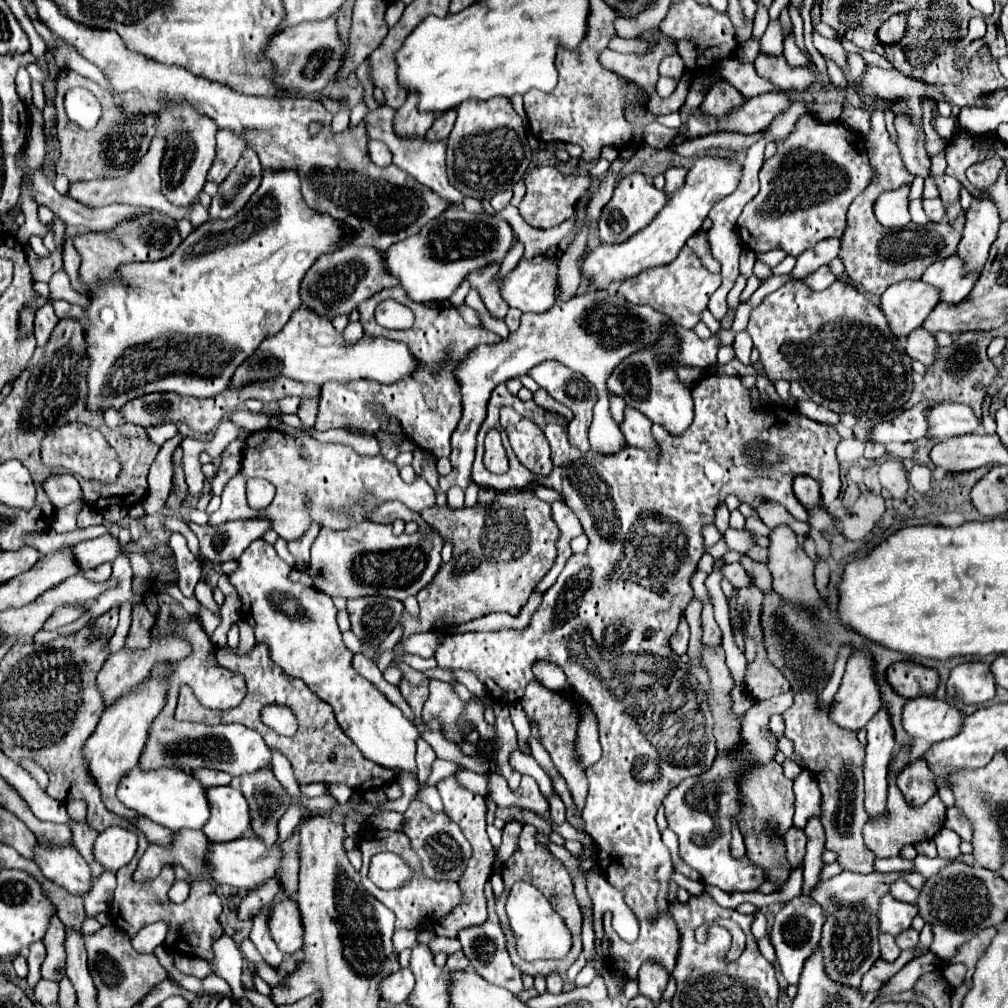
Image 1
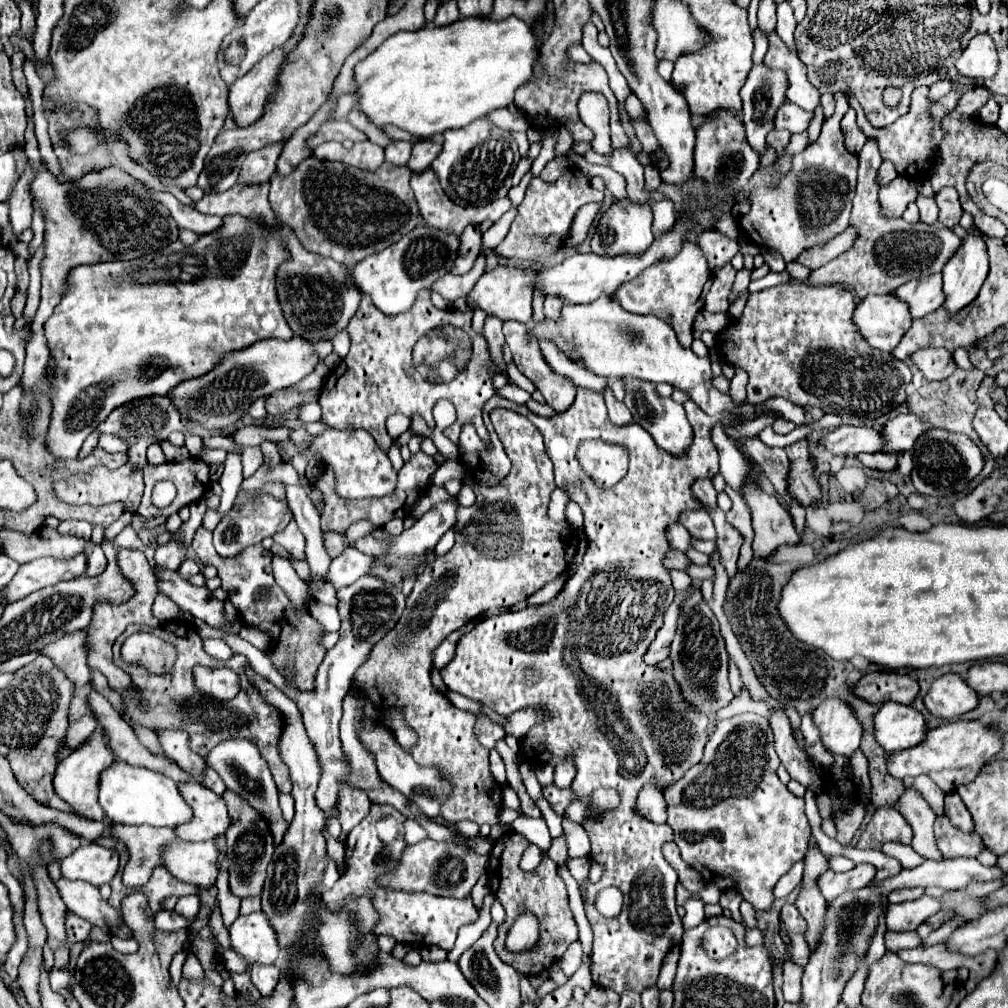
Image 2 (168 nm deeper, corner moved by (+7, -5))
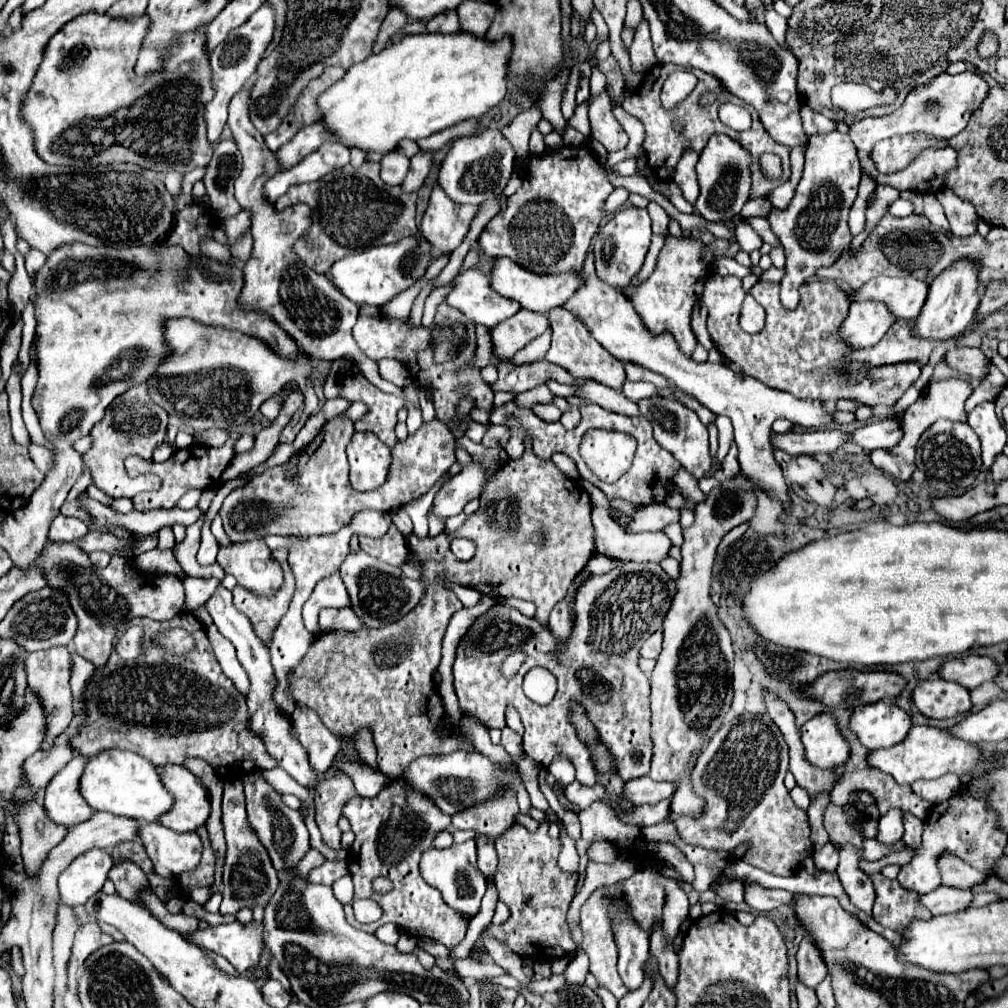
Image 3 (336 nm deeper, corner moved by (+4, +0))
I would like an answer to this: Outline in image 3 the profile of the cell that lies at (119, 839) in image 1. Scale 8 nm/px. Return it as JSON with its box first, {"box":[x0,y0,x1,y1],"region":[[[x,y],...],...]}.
{"box":[58,849,112,907],"region":[[[92,849],[78,855],[58,877],[62,903],[68,907],[82,907],[94,893],[102,889],[110,869],[112,859],[102,849]]]}

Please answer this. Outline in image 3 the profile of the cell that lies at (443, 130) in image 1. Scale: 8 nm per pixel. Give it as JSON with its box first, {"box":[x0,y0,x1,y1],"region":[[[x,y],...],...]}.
{"box":[402,151,432,191],"region":[[[418,151],[412,159],[410,159],[410,171],[402,183],[404,191],[416,191],[422,187],[422,183],[426,181],[430,169],[432,169],[432,151]]]}

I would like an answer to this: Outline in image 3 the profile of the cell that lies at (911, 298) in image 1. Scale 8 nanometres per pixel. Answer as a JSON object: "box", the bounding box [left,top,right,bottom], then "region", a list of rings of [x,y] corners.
{"box":[840,303,896,349],"region":[[[852,303],[848,317],[840,327],[840,337],[854,349],[872,347],[894,323],[896,319],[894,315],[890,315],[886,303]]]}

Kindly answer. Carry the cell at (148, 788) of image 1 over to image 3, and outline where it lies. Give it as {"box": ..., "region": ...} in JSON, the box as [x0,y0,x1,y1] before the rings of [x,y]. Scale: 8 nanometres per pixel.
{"box":[80,749,174,823],"region":[[[120,749],[90,757],[80,779],[80,791],[94,811],[108,811],[112,815],[122,815],[146,823],[158,821],[158,817],[170,811],[170,805],[174,805],[174,795],[162,787],[162,779],[156,767],[148,759],[142,759],[142,755]]]}

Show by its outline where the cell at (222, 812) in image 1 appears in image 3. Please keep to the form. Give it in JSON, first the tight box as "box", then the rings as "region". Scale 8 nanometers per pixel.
{"box":[160,765,210,833],"region":[[[164,765],[160,769],[162,783],[174,795],[174,807],[160,817],[160,823],[178,833],[190,833],[202,827],[210,813],[208,789],[202,781],[182,765]]]}

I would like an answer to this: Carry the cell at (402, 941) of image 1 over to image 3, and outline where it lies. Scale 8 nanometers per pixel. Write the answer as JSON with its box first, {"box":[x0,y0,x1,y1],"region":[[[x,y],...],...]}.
{"box":[376,925,400,945],"region":[[[382,925],[382,927],[376,931],[376,937],[378,937],[382,943],[396,945],[396,941],[398,941],[398,937],[400,937],[400,931],[398,931],[398,927],[394,927],[394,925]]]}

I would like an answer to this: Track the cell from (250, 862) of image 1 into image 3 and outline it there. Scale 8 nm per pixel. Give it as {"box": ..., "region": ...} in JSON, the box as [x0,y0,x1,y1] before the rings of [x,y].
{"box":[138,823,202,879],"region":[[[142,823],[138,835],[160,877],[172,879],[200,863],[202,839],[196,833],[170,831],[162,823]]]}

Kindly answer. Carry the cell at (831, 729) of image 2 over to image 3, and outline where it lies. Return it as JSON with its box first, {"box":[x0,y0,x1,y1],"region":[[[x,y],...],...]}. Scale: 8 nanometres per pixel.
{"box":[800,713,850,769],"region":[[[830,713],[810,719],[806,725],[802,725],[800,735],[806,749],[806,759],[820,769],[832,769],[850,757],[850,745],[846,745],[846,739],[842,739],[838,721]]]}

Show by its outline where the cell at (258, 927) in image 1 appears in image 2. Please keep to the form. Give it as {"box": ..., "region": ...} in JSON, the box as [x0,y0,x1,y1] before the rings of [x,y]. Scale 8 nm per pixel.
{"box":[251,964,281,998],"region":[[[253,964],[251,966],[251,982],[261,992],[263,998],[269,998],[273,994],[279,978],[281,978],[281,972],[277,964],[271,964],[271,966]]]}

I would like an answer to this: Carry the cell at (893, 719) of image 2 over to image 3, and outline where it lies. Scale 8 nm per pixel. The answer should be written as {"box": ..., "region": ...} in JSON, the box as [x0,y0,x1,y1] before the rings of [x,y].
{"box":[850,701,912,751],"region":[[[880,701],[866,705],[862,711],[854,713],[850,727],[862,745],[874,751],[892,747],[906,739],[912,727],[912,719],[894,701]]]}

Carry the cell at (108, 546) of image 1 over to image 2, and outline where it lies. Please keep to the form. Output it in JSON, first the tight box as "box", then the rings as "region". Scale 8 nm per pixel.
{"box":[3,552,87,604],"region":[[[81,552],[79,556],[71,560],[51,560],[51,558],[39,558],[33,562],[27,562],[19,568],[19,572],[13,576],[11,584],[3,590],[3,598],[7,604],[17,602],[25,596],[29,596],[35,590],[41,590],[45,586],[53,586],[63,580],[73,580],[83,576],[85,572],[85,558],[87,554]]]}

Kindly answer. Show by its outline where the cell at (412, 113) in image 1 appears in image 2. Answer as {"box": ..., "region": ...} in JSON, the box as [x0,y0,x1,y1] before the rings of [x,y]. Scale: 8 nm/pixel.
{"box":[385,140,413,166],"region":[[[399,140],[391,142],[385,148],[385,162],[393,164],[393,166],[405,166],[411,156],[411,148],[413,148],[413,144],[409,144],[409,142],[399,142]]]}

